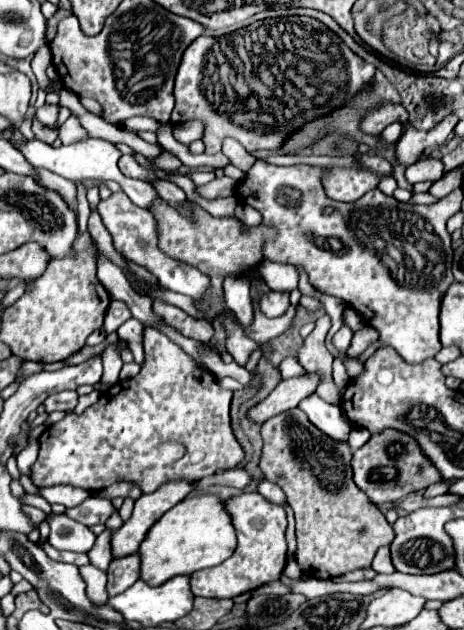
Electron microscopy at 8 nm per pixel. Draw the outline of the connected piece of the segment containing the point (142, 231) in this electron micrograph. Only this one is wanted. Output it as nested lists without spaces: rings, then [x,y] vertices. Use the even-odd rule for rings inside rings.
[[[118,191],[112,193],[106,201],[100,201],[98,205],[98,213],[102,217],[102,223],[106,225],[106,229],[110,231],[112,239],[114,239],[114,247],[132,263],[148,269],[162,287],[188,295],[192,299],[198,299],[204,293],[204,287],[208,287],[208,277],[204,277],[198,269],[184,265],[184,263],[176,263],[172,261],[168,255],[158,253],[158,237],[156,237],[156,219],[152,217],[152,213],[148,209],[140,209],[138,205],[132,205],[132,201],[128,201],[128,195]]]

